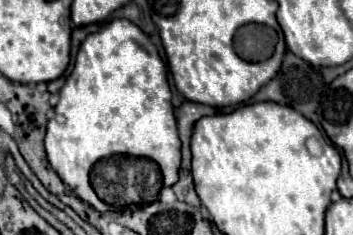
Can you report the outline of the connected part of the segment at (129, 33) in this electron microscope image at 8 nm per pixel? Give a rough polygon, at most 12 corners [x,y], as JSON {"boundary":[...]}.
{"boundary":[[128,19],[90,33],[48,121],[60,179],[98,211],[92,165],[178,179],[166,65]]}

